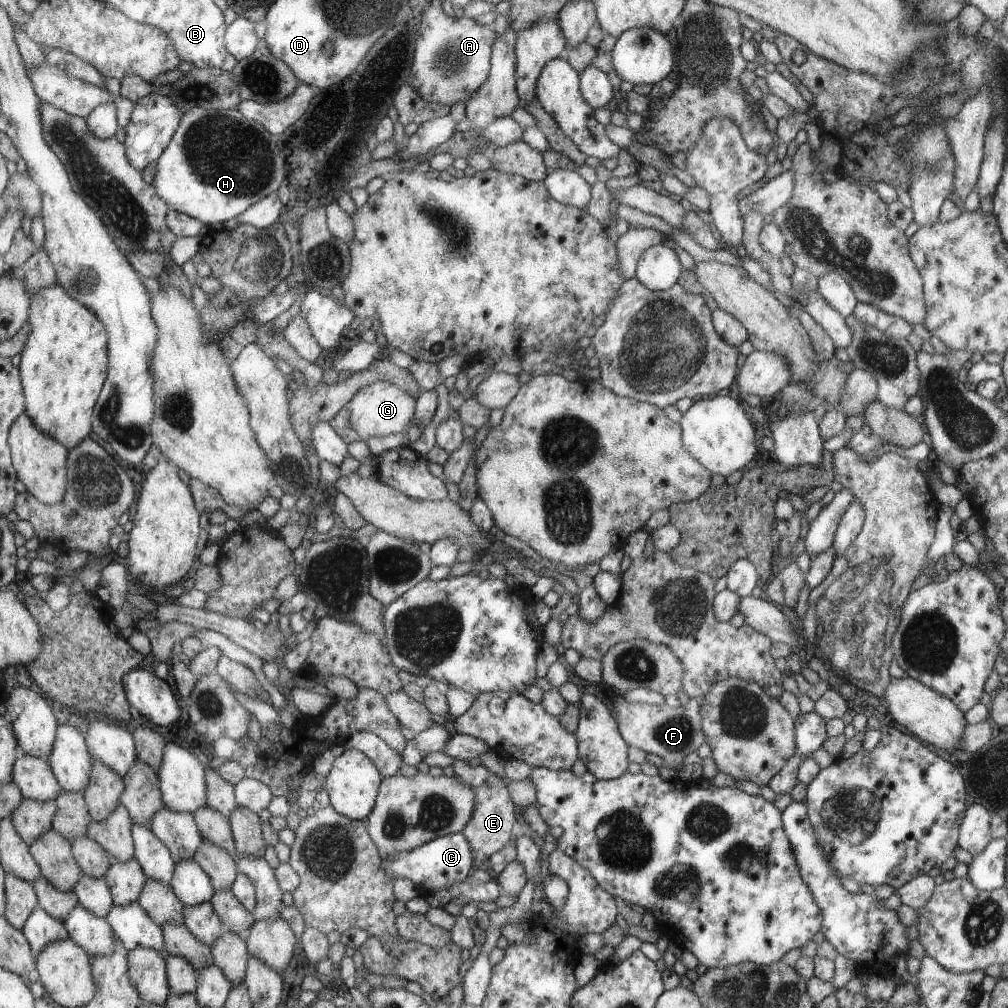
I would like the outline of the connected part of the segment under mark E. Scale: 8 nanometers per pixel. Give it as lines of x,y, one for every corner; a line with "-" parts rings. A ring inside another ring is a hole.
454,759
451,766
454,774
459,775
460,779
476,791
476,809
473,810
472,820
468,822
461,834
464,834
471,843
474,865
477,868
480,864
494,861
500,850
512,840
516,834
515,823
519,819
518,808
509,797
506,782
496,774
489,772
482,764
476,768
470,768
464,764
458,764
458,760

